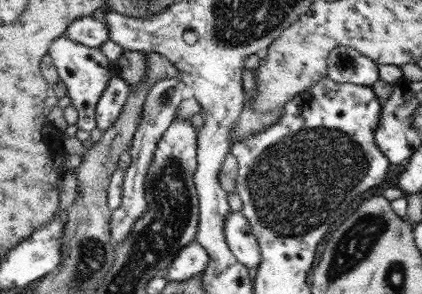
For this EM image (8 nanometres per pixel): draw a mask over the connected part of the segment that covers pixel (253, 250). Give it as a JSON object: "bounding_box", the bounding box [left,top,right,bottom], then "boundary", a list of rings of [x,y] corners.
{"bounding_box":[224,211,261,272],"boundary":[[[230,211],[226,215],[224,232],[231,253],[251,272],[261,261],[258,241],[251,231],[247,218],[240,211]]]}

